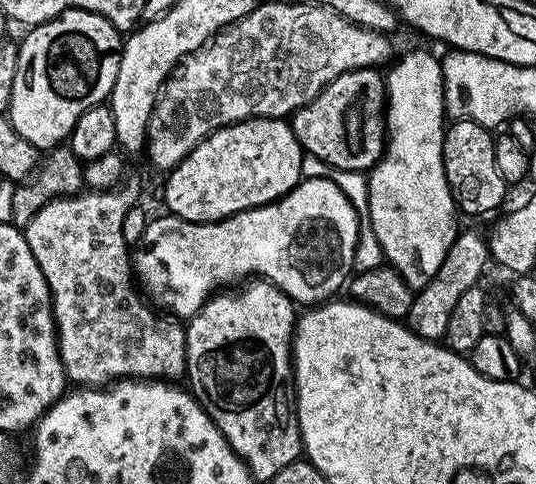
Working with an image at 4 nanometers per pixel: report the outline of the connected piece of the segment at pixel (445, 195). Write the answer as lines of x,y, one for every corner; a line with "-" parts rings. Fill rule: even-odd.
410,51
410,52
408,52
408,53
407,53
407,55
402,55
402,56
400,56
400,57
399,57
399,59
398,59
398,60
397,60
397,59
398,59
398,56
397,56
397,58
395,58
395,59
394,59
394,60
393,60
393,63
392,63
392,66
391,66
391,67
390,67
390,68
389,68
389,70
390,70
390,69
391,69
391,71
390,71
390,72
389,72
389,71
388,71
388,70
387,70
387,71
386,71
386,72
385,72
385,75
384,75
384,78
385,78
385,81
386,81
386,137
387,137
387,141
386,141
386,149
385,149
385,152
384,152
384,154
383,154
383,156
382,156
382,159
381,159
381,160
380,160
380,162
379,162
379,163
377,163
377,165
376,165
376,166
374,166
374,168
373,168
373,169
372,169
372,170
371,170
371,171
370,171
370,172
369,172
369,175
368,175
368,182
369,182
369,184
370,184
370,205
369,205
369,208
368,208
368,216
369,216
369,215
370,215
370,219
368,219
368,226
369,226
369,227
370,227
370,228
372,228
372,230
373,230
373,231
374,231
374,232
375,232
375,233
376,233
376,241
380,241
380,245
381,245
381,246
382,246
382,254
383,254
383,256
384,256
384,259
385,259
385,262
386,262
386,263
387,263
387,264
389,264
389,266
391,266
391,267
394,267
394,268
396,268
396,270
398,270
398,272
399,272
399,273
401,273
401,275
402,275
402,276
403,276
403,277
404,277
404,278
405,278
405,279
406,279
406,280
407,280
407,281
408,281
408,285
409,285
409,286
410,286
410,287
412,287
412,288
415,288
415,289
417,289
417,288
420,288
420,287
423,287
423,286
424,286
424,285
428,285
428,281
432,281
432,277
436,277
436,269
440,269
440,265
444,265
444,257
445,257
445,256
446,256
446,254
447,254
447,253
448,253
448,249
449,249
449,248
450,248
450,247
451,247
451,246
452,246
452,244
453,244
453,243
454,243
454,237
455,237
455,234
456,234
456,228
454,228
454,215
455,215
455,216
456,216
456,204
455,204
455,202
454,202
454,198
453,198
453,197
452,197
452,193
451,193
451,192
450,192
450,186
449,186
449,185
448,185
448,181
447,181
447,180
446,180
446,174
445,174
445,173
444,173
444,161
443,161
443,160
442,160
442,146
443,146
443,145
444,145
444,137
445,137
445,136
446,136
446,129
447,129
447,123
448,123
448,116
447,116
447,113
446,113
446,104
445,104
445,103
443,103
443,102
441,102
441,100
442,100
442,98
443,98
443,97
444,97
444,89
443,89
443,88
442,88
442,87
441,87
441,86
440,86
440,85
438,85
438,84
441,84
441,82
442,82
442,61
441,61
441,58
439,58
439,56
438,56
438,55
437,55
437,54
436,54
436,55
435,55
435,56
434,56
434,55
433,55
433,53
432,53
432,52
430,52
430,51
-
402,83
406,83
406,91
398,91
398,90
400,90
400,89
401,89
401,87
402,87
-
422,83
434,83
434,85
438,85
438,86
435,86
435,87
434,87
434,99
435,99
435,100
438,100
438,102
435,102
435,103
436,103
436,105
435,105
435,107
434,107
434,115
426,115
426,114
428,114
428,113
429,113
429,111
430,111
430,91
429,91
429,89
428,89
428,88
426,88
426,87
425,87
425,85
424,85
424,84
422,84

